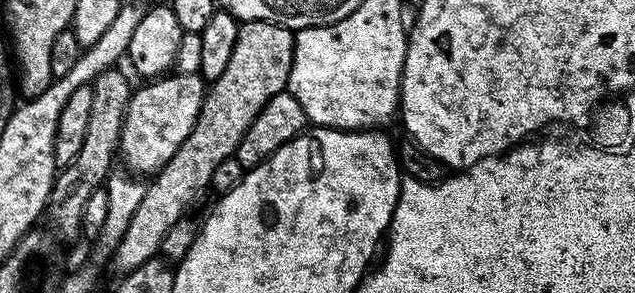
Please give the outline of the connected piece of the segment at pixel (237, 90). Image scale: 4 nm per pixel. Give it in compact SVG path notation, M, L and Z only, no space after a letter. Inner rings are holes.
M240 22L235 51L231 51L231 60L227 62L223 75L208 86L195 127L191 127L191 135L183 139L179 151L175 151L156 174L153 180L157 181L148 182L143 200L135 215L131 215L127 231L123 231L123 239L119 239L116 249L112 250L113 265L121 269L122 274L158 256L163 235L171 231L175 219L183 216L186 207L202 196L201 189L212 183L217 168L236 154L239 139L243 139L247 127L255 123L255 115L263 111L267 99L286 92L288 76L291 75L294 34L294 30L275 23Z

